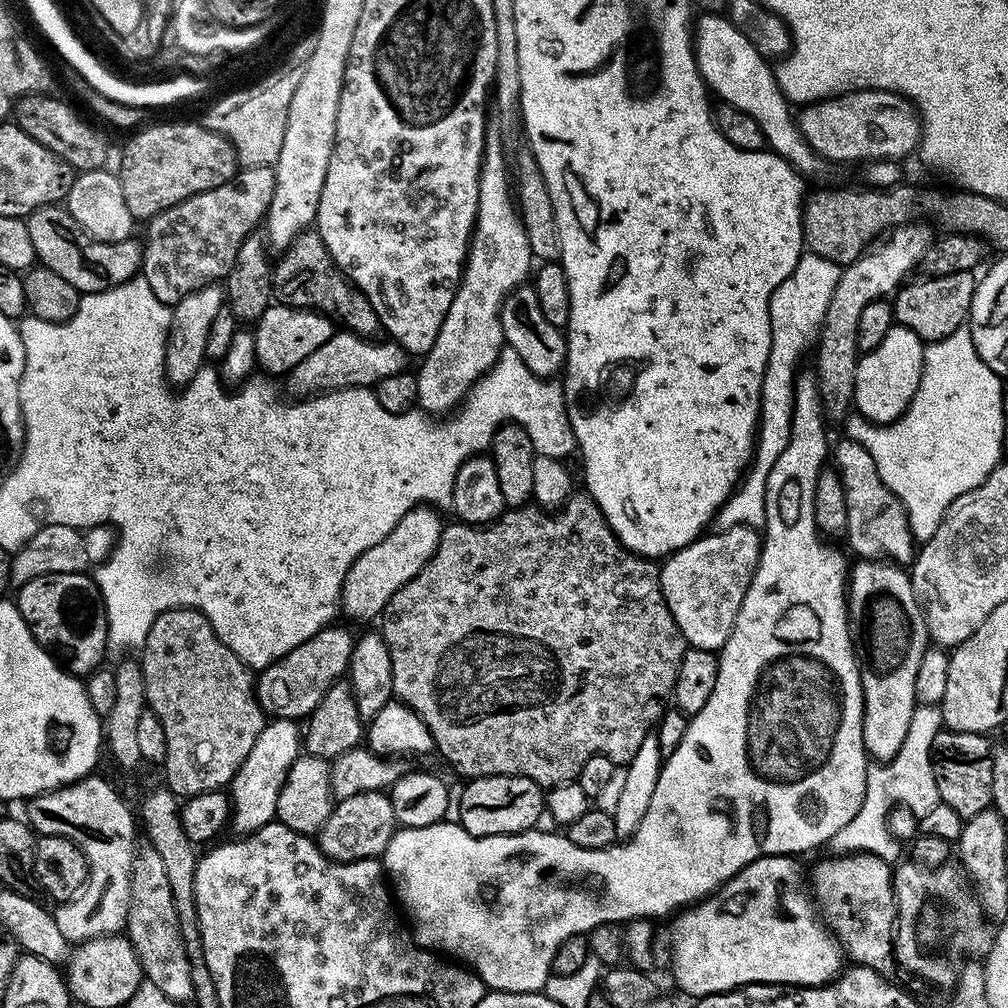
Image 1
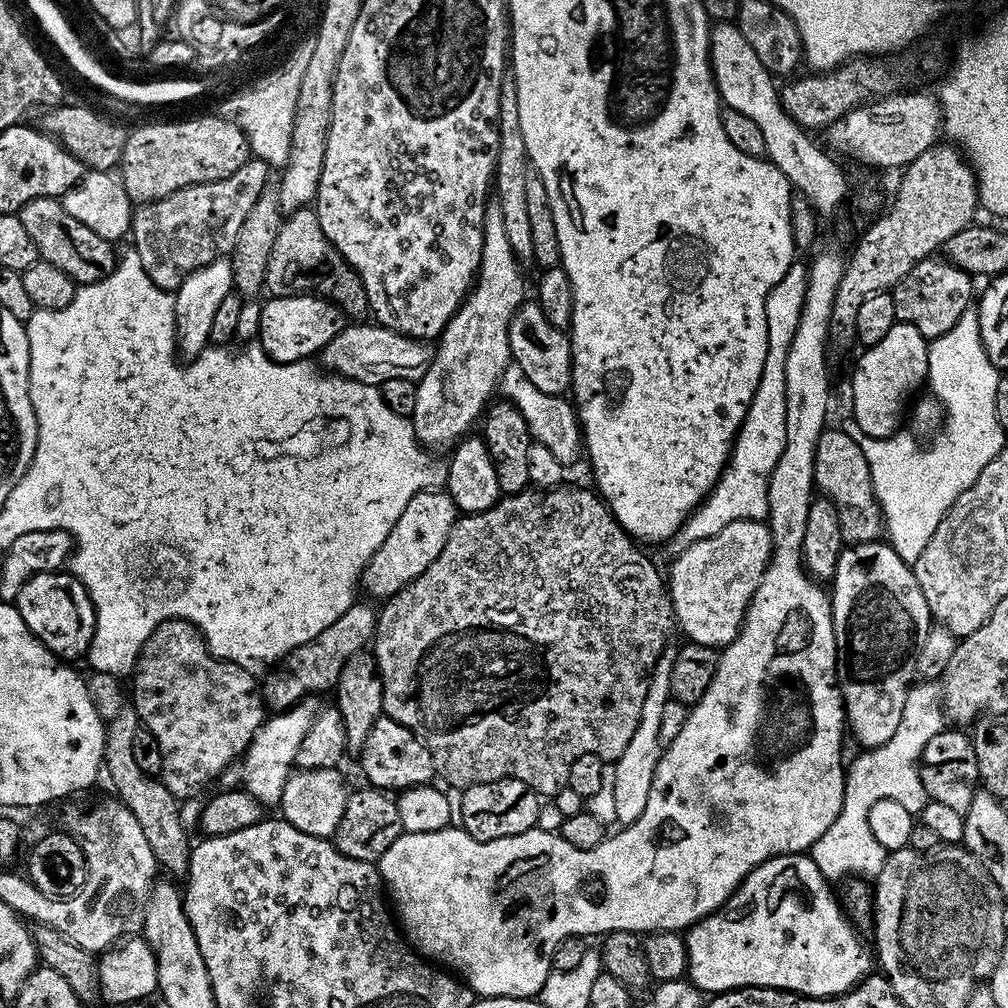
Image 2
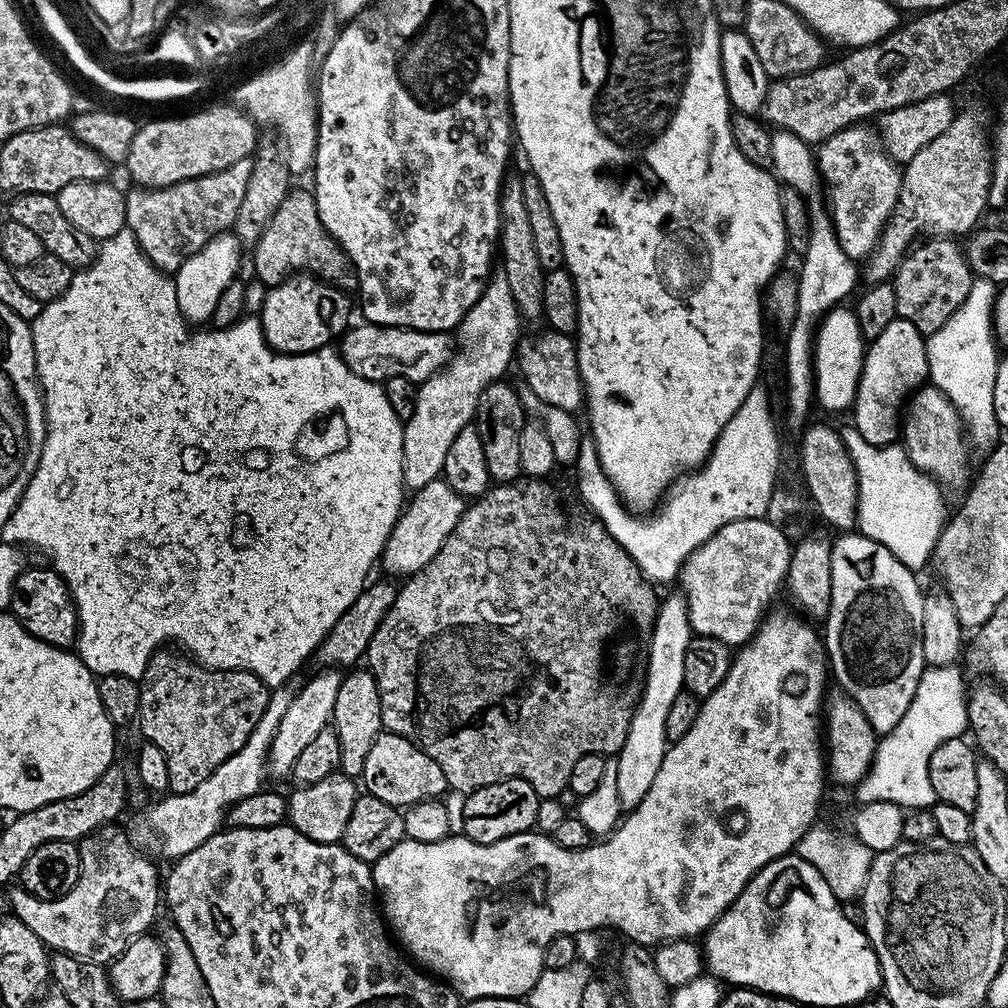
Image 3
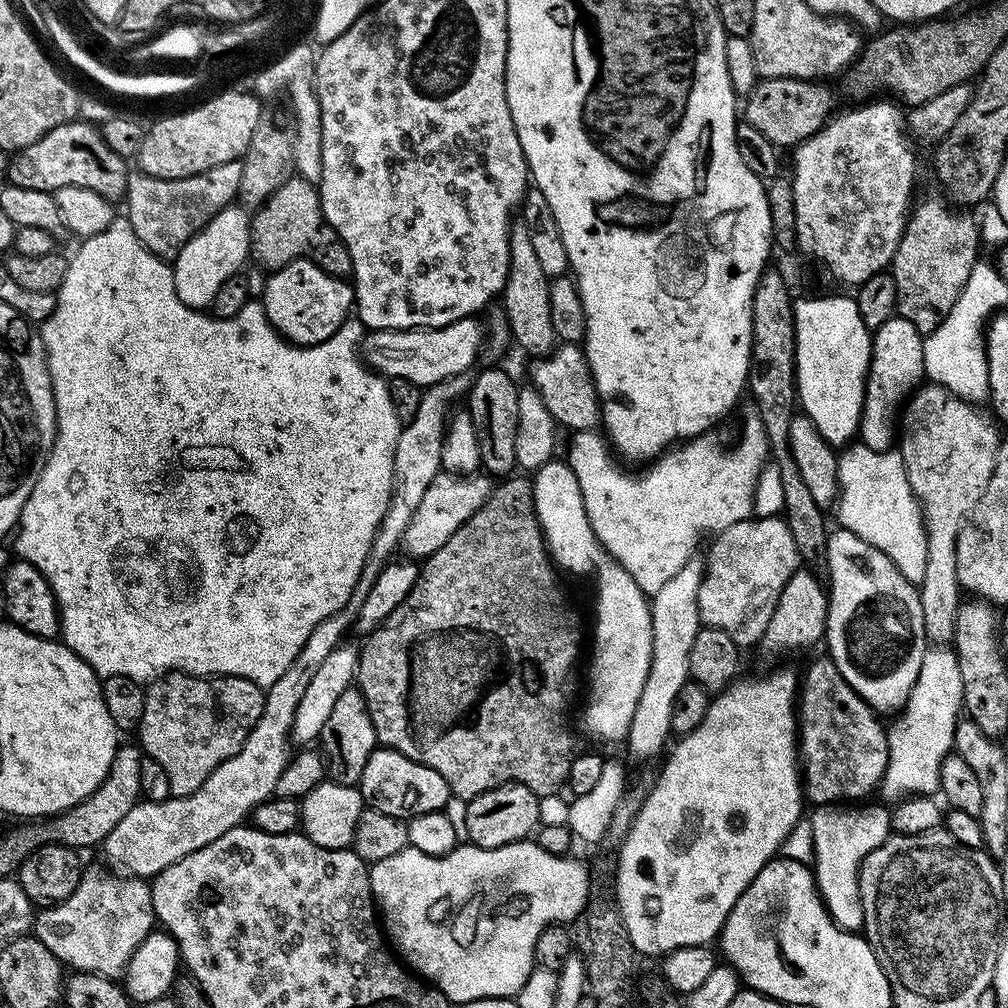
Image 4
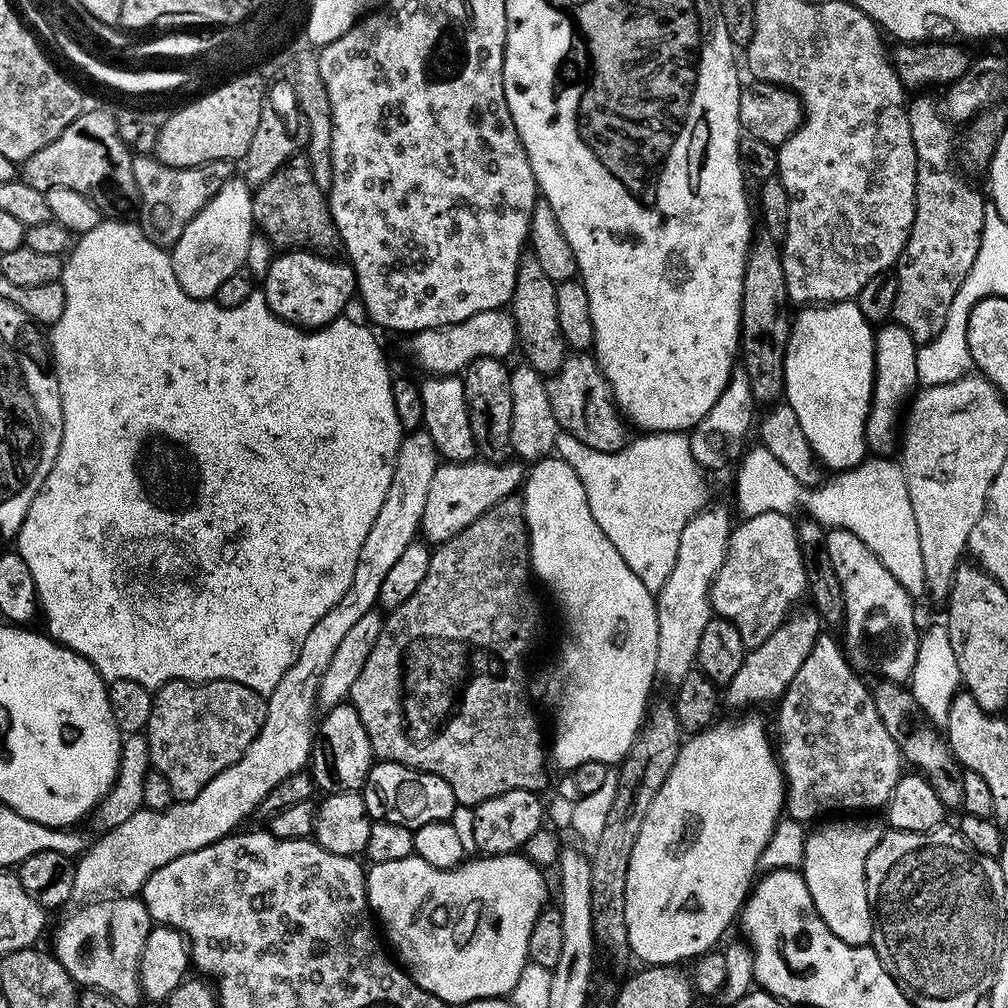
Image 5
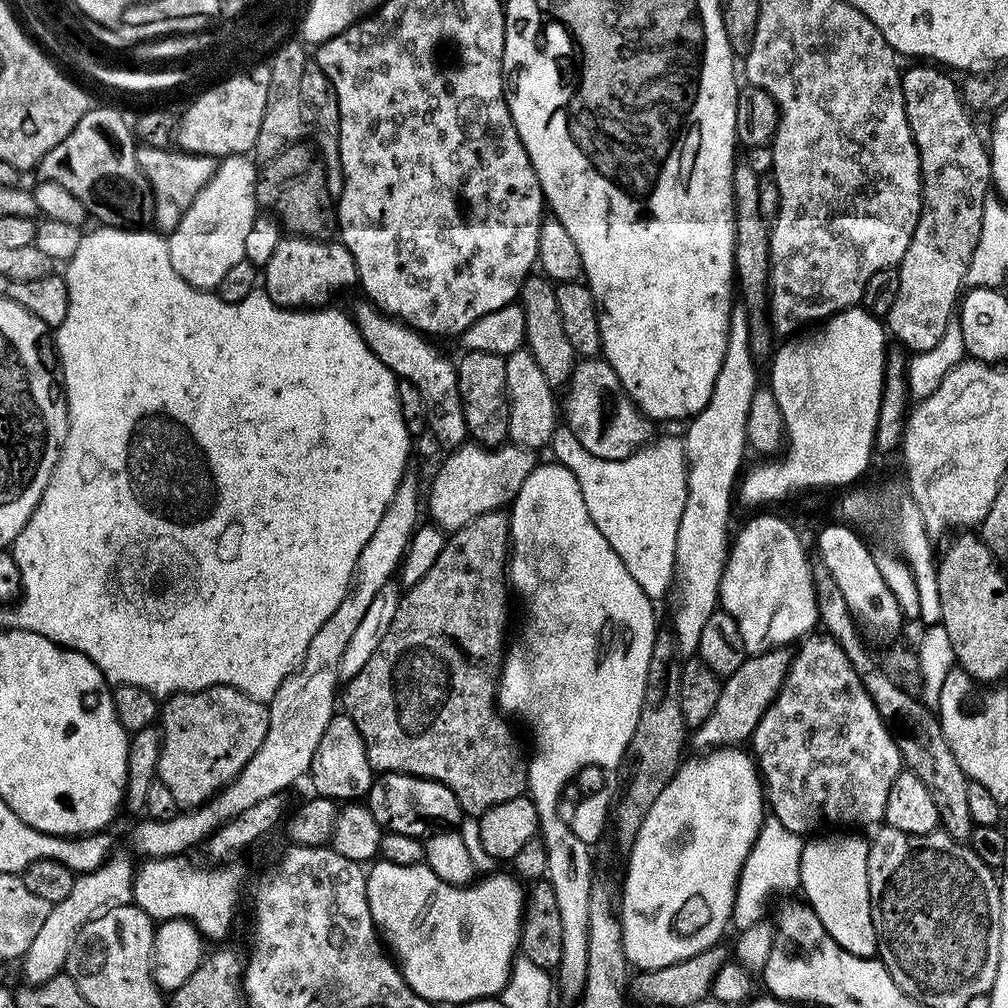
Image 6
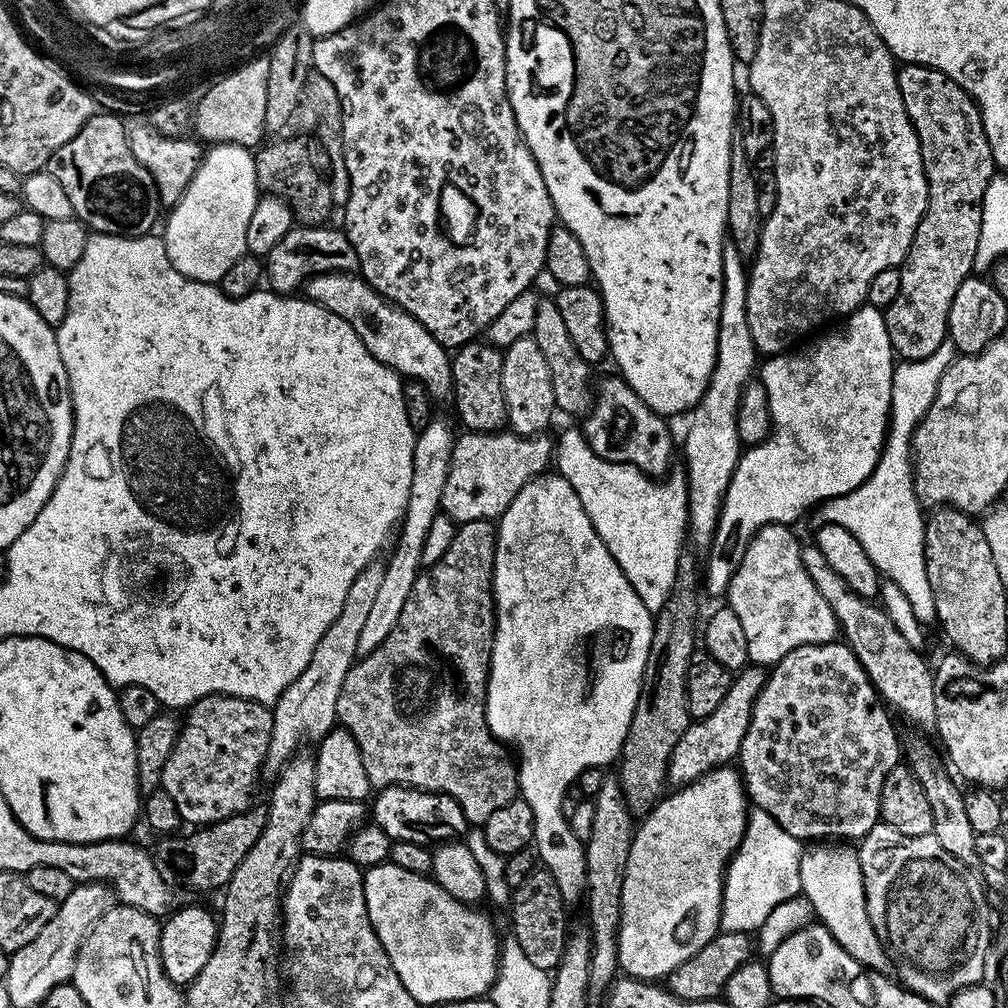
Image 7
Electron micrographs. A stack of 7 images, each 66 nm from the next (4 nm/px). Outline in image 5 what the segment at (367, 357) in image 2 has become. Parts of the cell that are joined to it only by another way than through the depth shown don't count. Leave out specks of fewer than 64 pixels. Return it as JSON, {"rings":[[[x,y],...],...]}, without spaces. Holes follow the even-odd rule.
{"rings":[[[504,308],[482,310],[482,314],[474,314],[474,318],[466,318],[466,322],[458,322],[441,328],[427,328],[411,337],[412,352],[416,360],[428,374],[454,376],[463,373],[468,365],[476,360],[489,356],[495,360],[504,360],[513,351],[517,351],[516,323],[511,311]]]}

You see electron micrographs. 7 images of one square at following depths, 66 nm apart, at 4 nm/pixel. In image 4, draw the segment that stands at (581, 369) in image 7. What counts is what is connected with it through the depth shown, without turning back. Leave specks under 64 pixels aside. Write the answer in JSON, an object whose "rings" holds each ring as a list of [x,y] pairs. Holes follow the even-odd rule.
{"rings":[[[523,222],[513,223],[508,241],[510,266],[502,293],[502,307],[504,316],[508,319],[508,330],[514,344],[522,351],[529,352],[529,357],[546,356],[558,344],[554,334],[554,322],[550,322],[550,277],[546,270],[542,270],[530,239],[530,230],[526,230]]]}

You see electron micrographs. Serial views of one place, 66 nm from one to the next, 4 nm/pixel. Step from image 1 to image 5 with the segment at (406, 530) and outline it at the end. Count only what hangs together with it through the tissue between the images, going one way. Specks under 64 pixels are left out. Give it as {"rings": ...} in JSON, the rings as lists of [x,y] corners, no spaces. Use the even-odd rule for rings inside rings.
{"rings":[[[479,458],[467,460],[465,464],[441,463],[434,470],[430,490],[426,493],[426,510],[422,510],[420,523],[423,539],[439,546],[454,538],[458,530],[466,530],[474,518],[482,518],[490,506],[513,495],[526,479],[526,468],[523,463],[512,463],[492,464],[489,460]]]}

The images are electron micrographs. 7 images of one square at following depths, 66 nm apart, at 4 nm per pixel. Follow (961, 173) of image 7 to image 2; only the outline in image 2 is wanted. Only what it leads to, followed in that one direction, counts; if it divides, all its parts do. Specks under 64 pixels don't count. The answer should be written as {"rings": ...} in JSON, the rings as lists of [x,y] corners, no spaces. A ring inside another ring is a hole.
{"rings":[[[929,258],[918,262],[910,270],[910,274],[906,274],[906,278],[902,278],[895,288],[891,289],[896,319],[914,326],[915,330],[929,341],[936,340],[954,327],[963,312],[970,308],[974,300],[972,284],[973,277],[958,270],[958,266],[946,259]]]}

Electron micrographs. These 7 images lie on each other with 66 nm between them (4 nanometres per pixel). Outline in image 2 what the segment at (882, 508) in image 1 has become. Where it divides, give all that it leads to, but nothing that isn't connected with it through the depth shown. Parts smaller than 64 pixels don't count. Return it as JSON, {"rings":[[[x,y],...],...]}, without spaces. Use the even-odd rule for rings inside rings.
{"rings":[[[828,426],[822,435],[815,437],[812,454],[814,484],[838,510],[838,522],[842,526],[845,545],[868,544],[880,540],[885,531],[880,504],[872,489],[870,466],[858,442],[838,426]]]}

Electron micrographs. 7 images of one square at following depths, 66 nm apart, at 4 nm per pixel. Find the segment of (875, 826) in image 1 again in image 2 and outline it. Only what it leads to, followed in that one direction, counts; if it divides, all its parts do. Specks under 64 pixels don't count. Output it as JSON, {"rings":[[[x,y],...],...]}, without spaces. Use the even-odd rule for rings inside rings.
{"rings":[[[920,682],[908,692],[906,710],[894,738],[877,748],[861,751],[856,761],[851,761],[847,771],[846,795],[844,806],[838,818],[814,842],[810,849],[812,861],[818,866],[824,879],[829,882],[847,881],[849,878],[875,878],[882,870],[889,851],[882,846],[871,832],[870,810],[880,799],[896,799],[911,809],[920,813],[928,803],[928,791],[920,777],[920,766],[924,759],[926,742],[934,738],[934,734],[945,731],[946,707],[942,699],[942,688],[936,682]]]}

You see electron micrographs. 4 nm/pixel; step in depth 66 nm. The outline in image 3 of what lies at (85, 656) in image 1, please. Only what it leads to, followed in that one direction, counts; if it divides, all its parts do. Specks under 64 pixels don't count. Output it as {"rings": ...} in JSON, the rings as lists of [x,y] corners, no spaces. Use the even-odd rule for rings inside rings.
{"rings":[[[29,566],[24,569],[24,573],[14,582],[14,598],[10,612],[34,638],[38,638],[47,644],[53,644],[55,648],[65,650],[71,649],[75,645],[76,634],[80,630],[80,619],[76,617],[76,604],[72,600],[72,595],[68,592],[66,582],[51,567],[35,568],[35,566]]]}

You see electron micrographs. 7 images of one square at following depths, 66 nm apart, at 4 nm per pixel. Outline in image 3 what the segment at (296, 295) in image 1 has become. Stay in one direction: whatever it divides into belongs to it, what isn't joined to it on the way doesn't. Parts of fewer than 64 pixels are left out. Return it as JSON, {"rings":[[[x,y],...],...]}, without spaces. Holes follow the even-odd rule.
{"rings":[[[289,191],[287,198],[274,210],[274,218],[262,230],[262,238],[251,249],[252,268],[264,286],[278,286],[289,276],[311,274],[320,280],[332,284],[349,294],[355,293],[360,286],[360,279],[352,260],[342,250],[342,246],[322,226],[322,218],[318,218],[316,198],[311,191]]]}

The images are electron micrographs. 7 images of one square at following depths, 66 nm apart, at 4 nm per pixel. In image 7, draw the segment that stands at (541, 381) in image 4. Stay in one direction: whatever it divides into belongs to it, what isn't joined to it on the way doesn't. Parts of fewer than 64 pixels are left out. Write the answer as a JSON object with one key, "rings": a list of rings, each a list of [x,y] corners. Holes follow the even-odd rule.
{"rings":[[[611,375],[595,385],[594,403],[582,420],[582,431],[590,450],[594,450],[598,458],[615,464],[632,464],[650,478],[663,477],[673,467],[669,421],[650,410],[623,376]]]}

